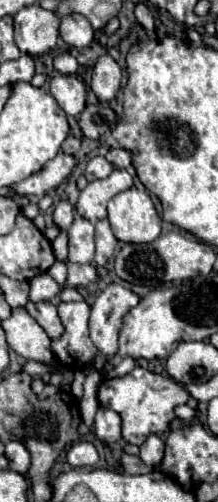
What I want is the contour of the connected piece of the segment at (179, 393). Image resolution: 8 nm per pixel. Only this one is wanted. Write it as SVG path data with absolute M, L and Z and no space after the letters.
M135 368L123 378L105 378L99 386L99 404L115 410L121 416L121 436L129 444L143 444L151 432L165 432L169 422L175 418L173 408L177 404L185 404L189 400L189 392L169 376L153 374L145 368Z

